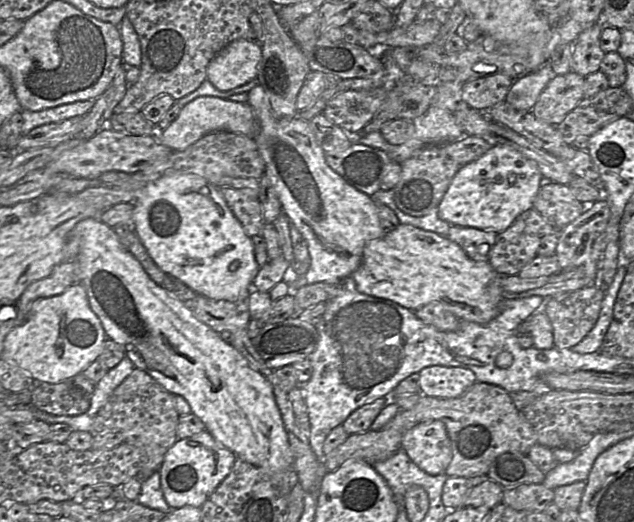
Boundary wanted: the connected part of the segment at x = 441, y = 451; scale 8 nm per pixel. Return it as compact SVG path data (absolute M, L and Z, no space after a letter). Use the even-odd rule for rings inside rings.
M442 421L415 425L402 438L402 448L424 472L438 475L445 472L452 460L451 441Z

